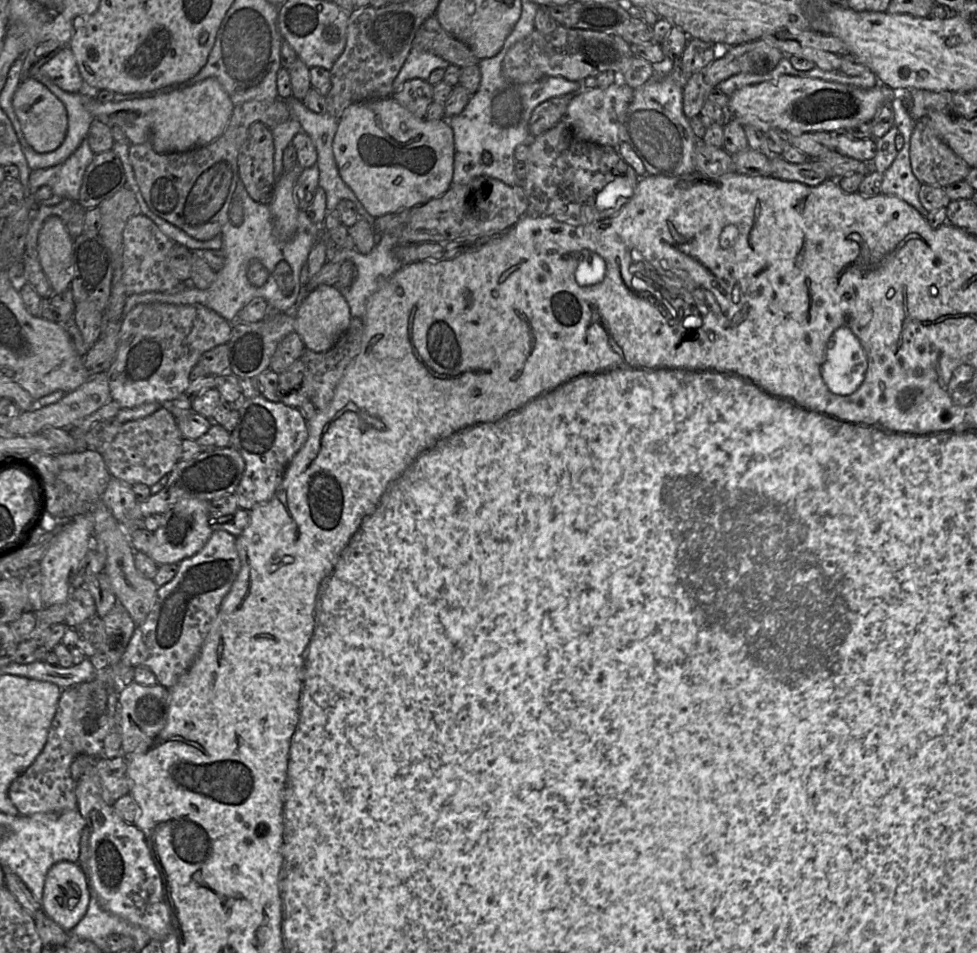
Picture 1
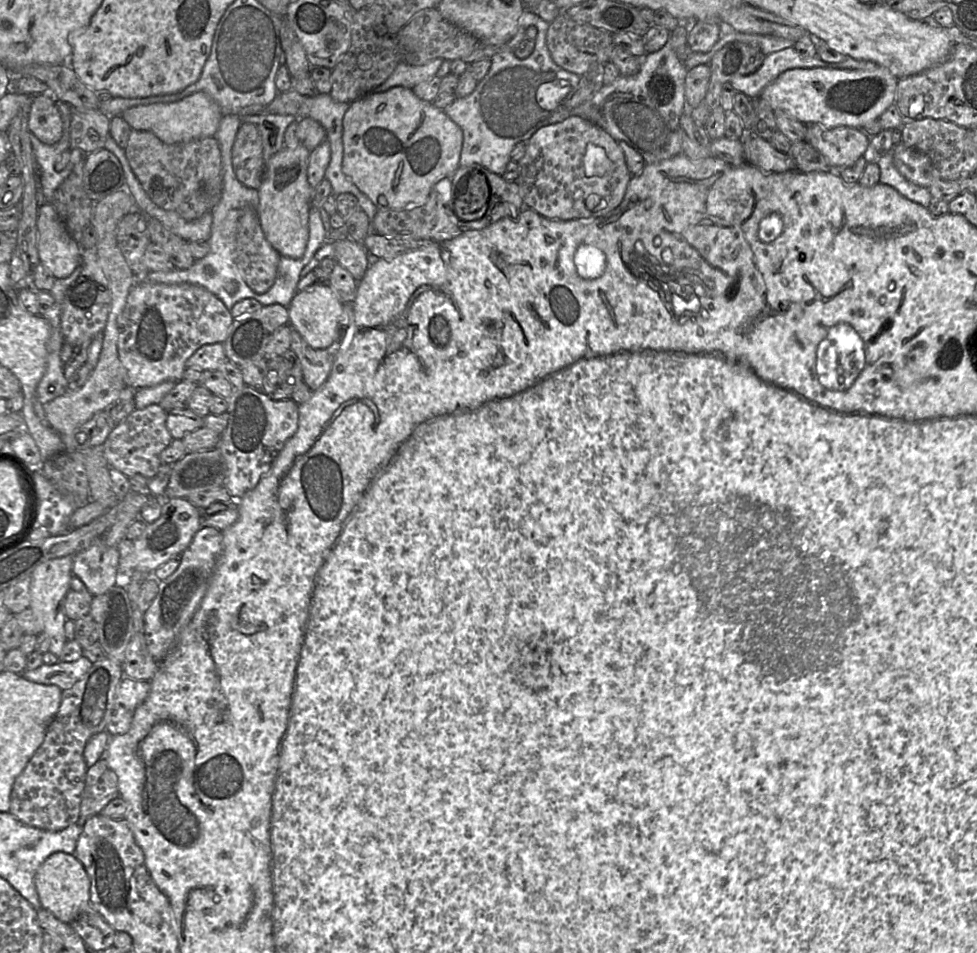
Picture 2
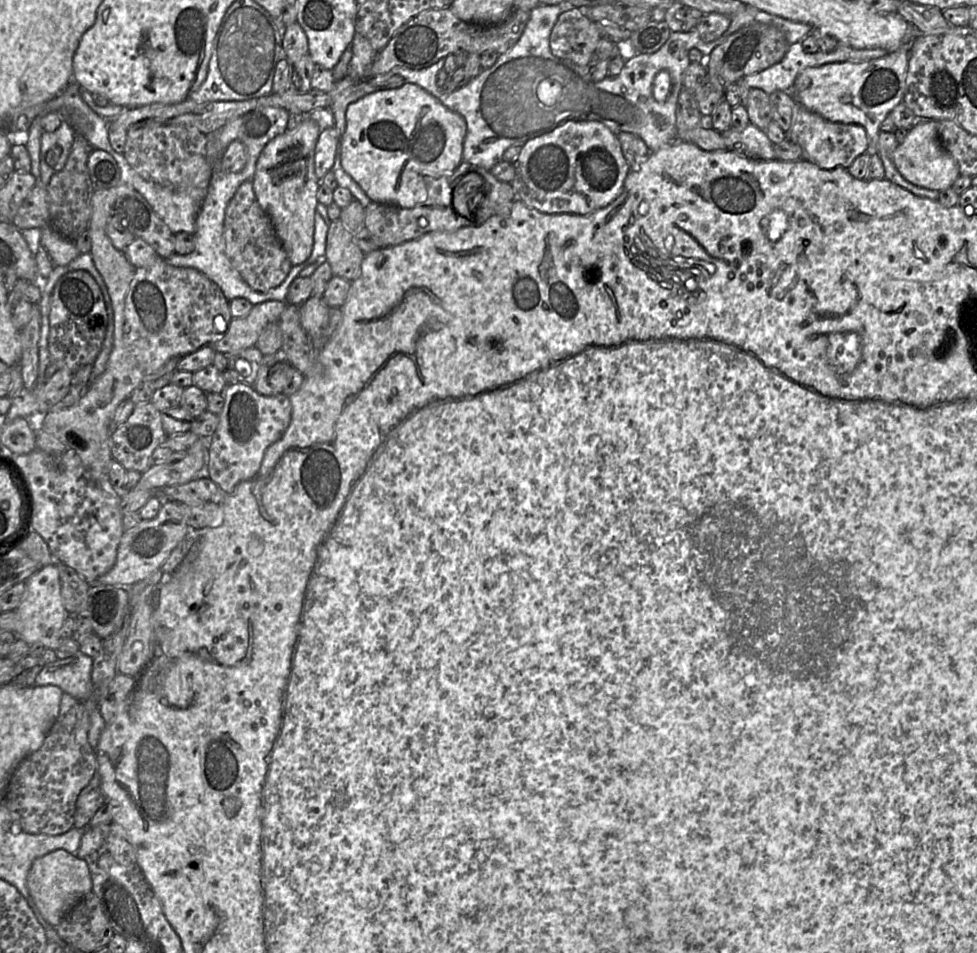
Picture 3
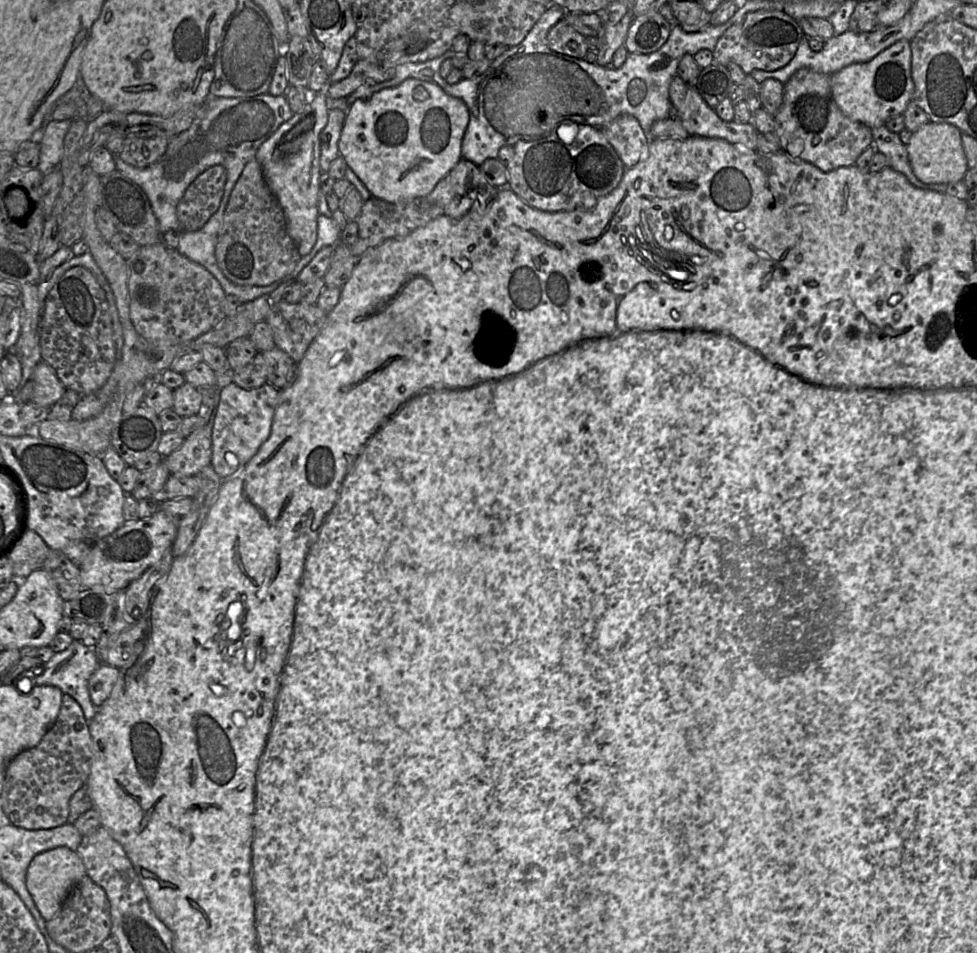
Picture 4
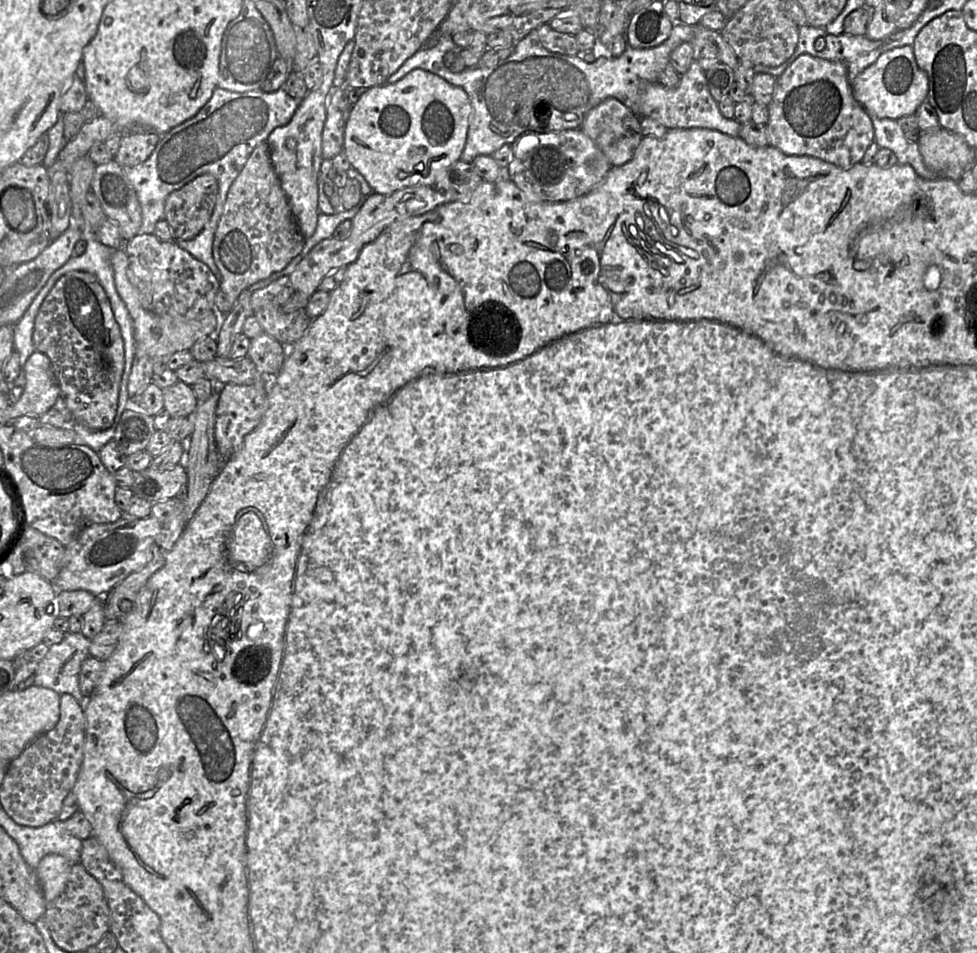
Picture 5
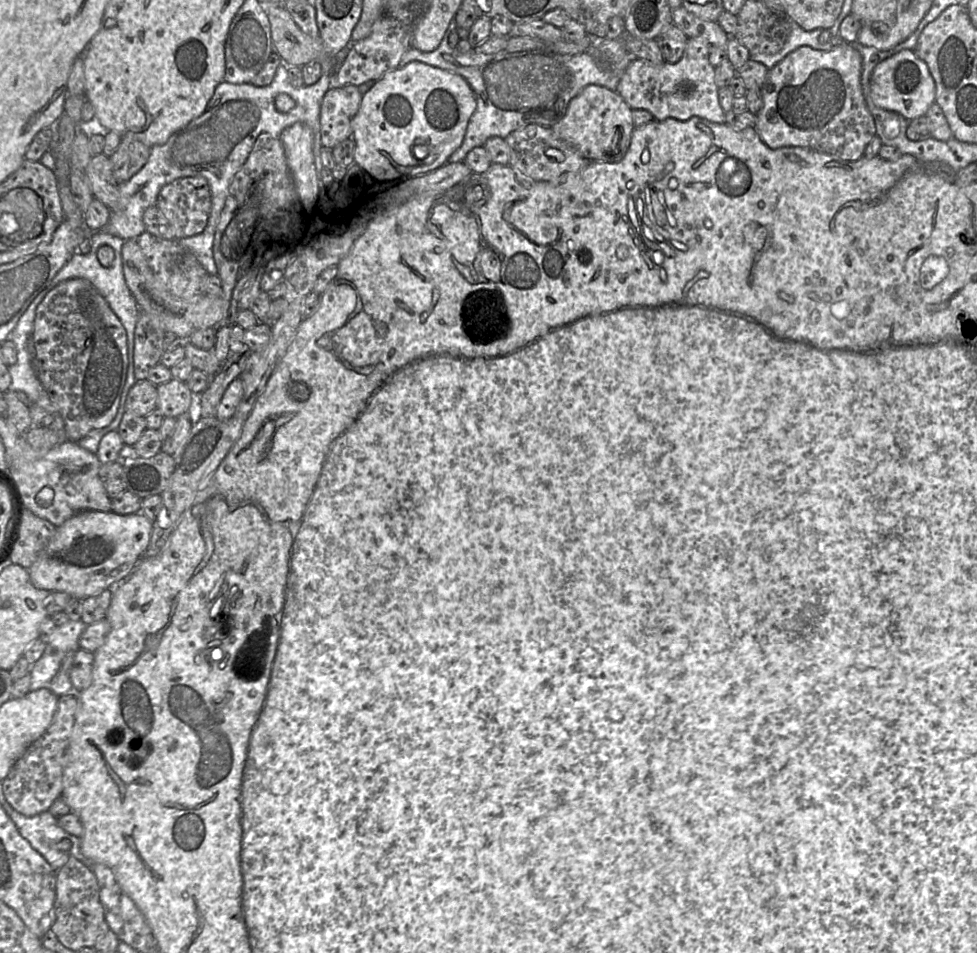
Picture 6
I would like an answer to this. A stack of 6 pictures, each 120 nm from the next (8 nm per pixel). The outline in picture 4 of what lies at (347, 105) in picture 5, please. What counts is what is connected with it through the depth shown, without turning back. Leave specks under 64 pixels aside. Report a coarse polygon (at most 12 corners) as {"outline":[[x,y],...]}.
{"outline":[[328,112],[320,133],[320,167],[329,170],[339,156],[347,113]]}

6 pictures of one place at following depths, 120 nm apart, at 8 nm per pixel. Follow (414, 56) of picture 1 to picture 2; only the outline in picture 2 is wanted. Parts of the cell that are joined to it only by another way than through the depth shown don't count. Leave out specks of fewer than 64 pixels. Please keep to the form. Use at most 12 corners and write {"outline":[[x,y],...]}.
{"outline":[[445,59],[413,66],[399,62],[389,78],[372,92],[397,86],[412,89],[434,77]]}

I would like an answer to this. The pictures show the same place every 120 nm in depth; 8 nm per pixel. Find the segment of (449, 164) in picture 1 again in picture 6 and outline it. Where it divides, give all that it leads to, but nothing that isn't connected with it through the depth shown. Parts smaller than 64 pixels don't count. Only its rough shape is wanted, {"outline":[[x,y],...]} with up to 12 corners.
{"outline":[[420,61],[385,74],[353,119],[376,180],[438,169],[476,97]]}

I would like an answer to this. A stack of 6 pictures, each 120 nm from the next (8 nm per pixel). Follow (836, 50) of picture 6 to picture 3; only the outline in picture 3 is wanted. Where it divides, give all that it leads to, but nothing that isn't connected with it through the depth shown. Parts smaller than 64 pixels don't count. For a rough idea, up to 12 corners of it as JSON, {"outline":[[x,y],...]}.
{"outline":[[795,103],[787,140],[802,160],[847,169],[870,151],[858,124]]}

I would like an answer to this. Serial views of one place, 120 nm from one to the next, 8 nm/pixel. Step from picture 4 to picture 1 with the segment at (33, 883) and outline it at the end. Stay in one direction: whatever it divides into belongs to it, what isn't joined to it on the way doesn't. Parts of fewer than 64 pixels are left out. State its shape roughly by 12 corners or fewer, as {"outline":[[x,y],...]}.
{"outline":[[78,863],[49,869],[41,905],[61,928],[81,921],[90,897]]}

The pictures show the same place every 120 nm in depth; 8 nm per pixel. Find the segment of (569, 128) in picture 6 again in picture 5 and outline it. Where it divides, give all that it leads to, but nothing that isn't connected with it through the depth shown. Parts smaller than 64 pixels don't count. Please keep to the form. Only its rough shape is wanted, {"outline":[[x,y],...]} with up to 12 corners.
{"outline":[[615,98],[588,111],[580,129],[612,167],[643,138],[640,118]]}

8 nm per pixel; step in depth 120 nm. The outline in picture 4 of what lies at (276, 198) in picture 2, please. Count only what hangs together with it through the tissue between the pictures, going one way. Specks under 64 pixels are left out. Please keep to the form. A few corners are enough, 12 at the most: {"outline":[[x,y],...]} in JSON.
{"outline":[[327,89],[256,159],[302,257],[318,234]]}

